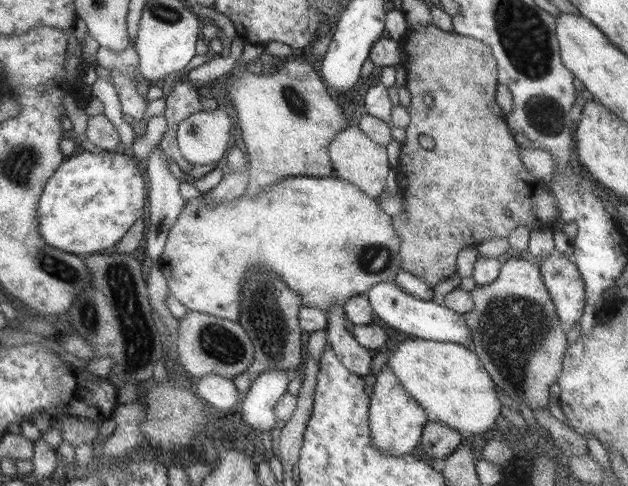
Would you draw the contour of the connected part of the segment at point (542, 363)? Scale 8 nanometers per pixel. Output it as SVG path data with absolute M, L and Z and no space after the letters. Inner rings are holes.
M507 256L503 258L499 276L485 286L475 287L471 292L474 307L462 317L470 330L471 349L487 369L493 382L503 394L519 405L528 406L533 412L547 408L552 400L549 386L558 381L562 362L567 350L567 335L561 329L561 320L545 286L537 262Z

